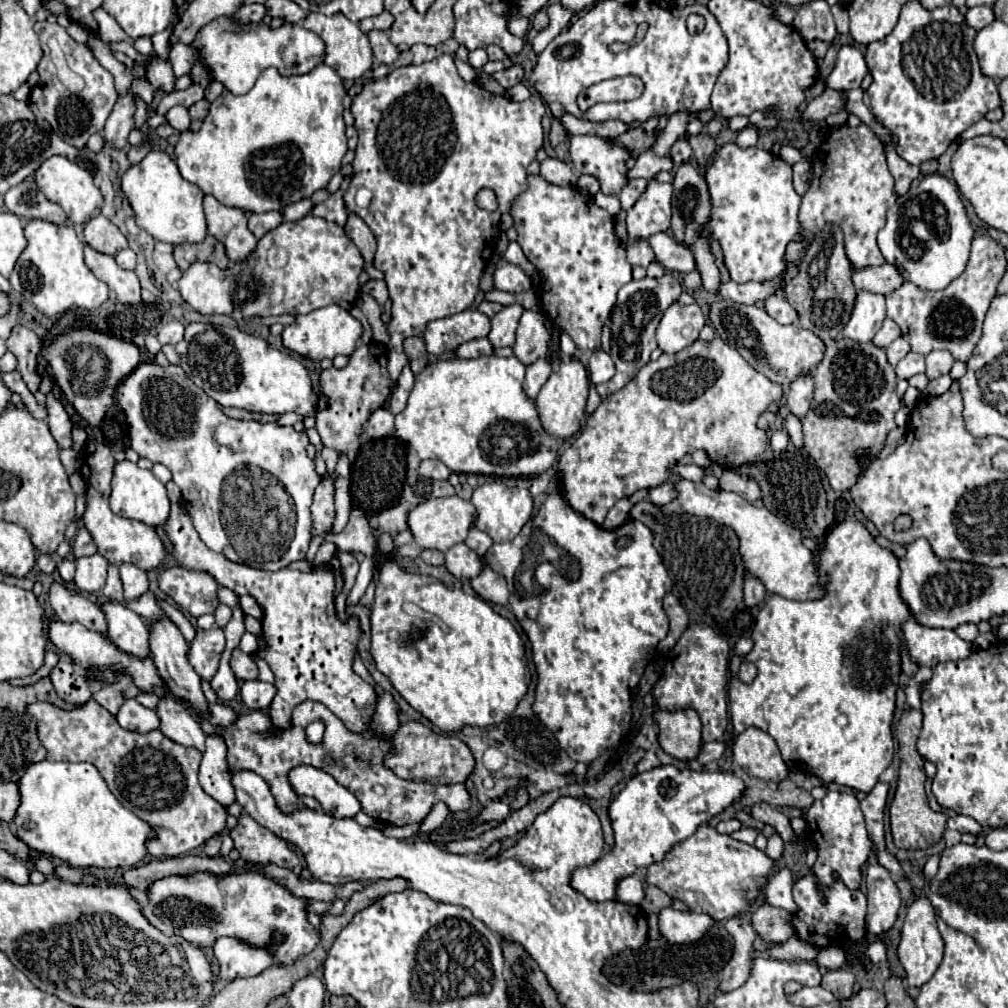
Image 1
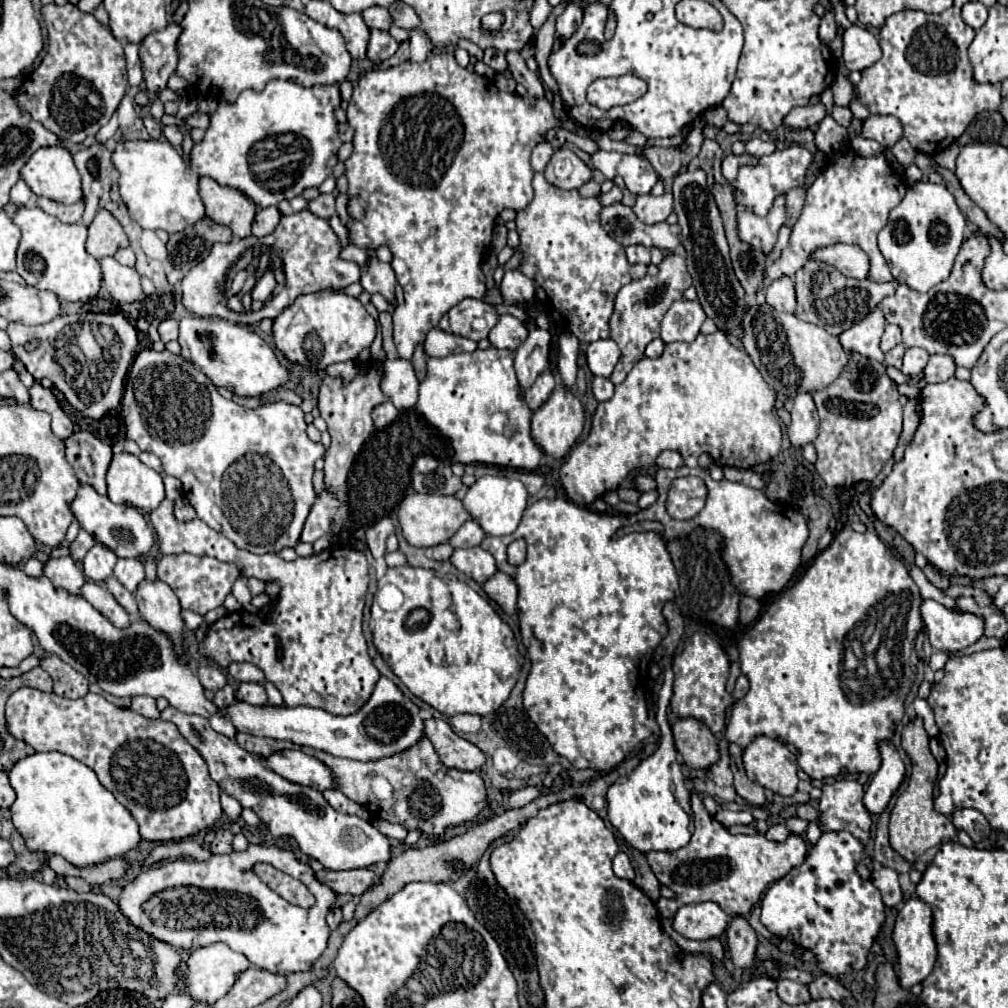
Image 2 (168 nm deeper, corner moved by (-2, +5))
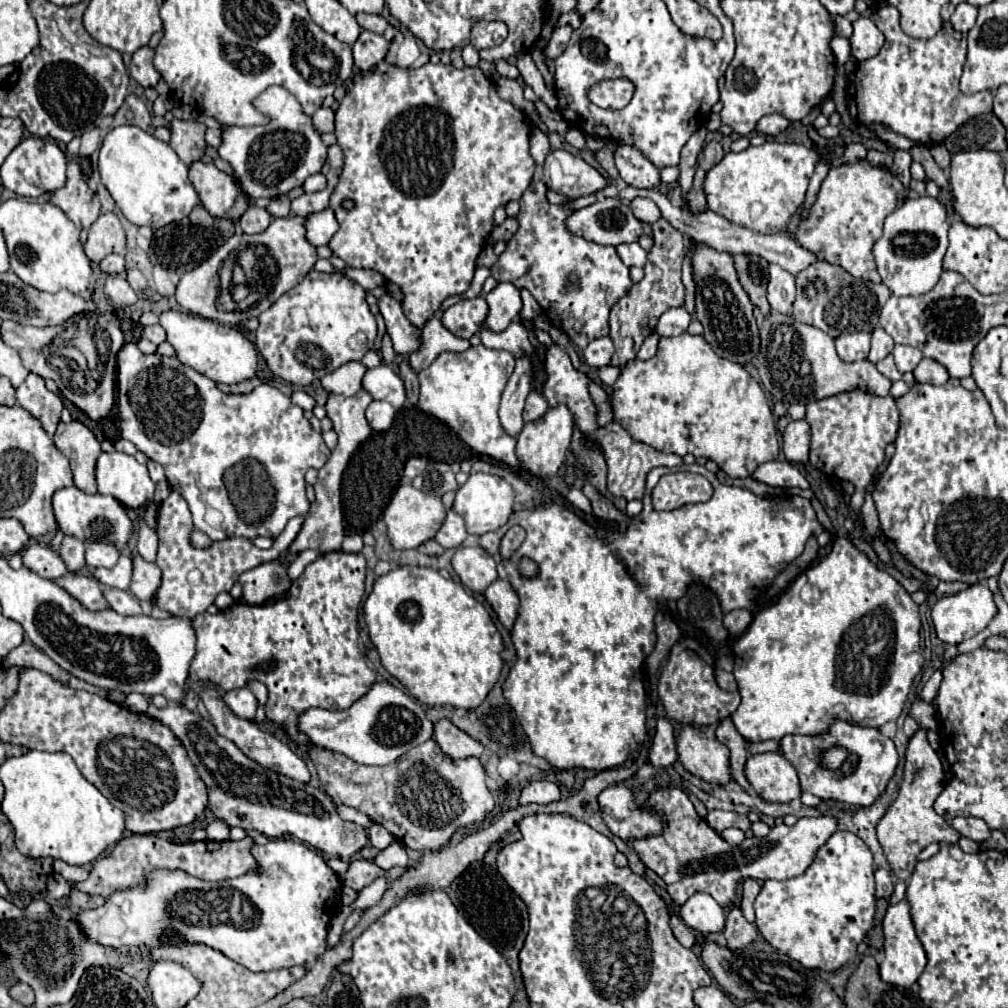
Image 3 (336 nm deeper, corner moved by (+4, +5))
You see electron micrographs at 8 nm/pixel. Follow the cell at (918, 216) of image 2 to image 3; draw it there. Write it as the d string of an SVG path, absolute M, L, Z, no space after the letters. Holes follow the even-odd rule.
M907 198L885 218L883 236L873 244L873 256L883 284L895 296L927 294L943 272L943 256L947 250L949 218L947 208L937 198Z

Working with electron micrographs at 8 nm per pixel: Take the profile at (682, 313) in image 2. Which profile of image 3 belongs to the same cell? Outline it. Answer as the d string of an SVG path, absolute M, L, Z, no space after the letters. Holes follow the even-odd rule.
M671 308L661 314L655 332L659 336L681 336L687 332L693 316L685 308Z

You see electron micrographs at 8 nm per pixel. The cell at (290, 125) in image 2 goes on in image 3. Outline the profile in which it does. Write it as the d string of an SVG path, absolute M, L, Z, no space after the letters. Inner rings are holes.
M269 86L253 106L269 118L263 126L223 126L219 156L227 160L249 198L275 198L295 186L303 186L307 176L321 172L327 146L313 128L313 118L303 112L297 98L283 86Z

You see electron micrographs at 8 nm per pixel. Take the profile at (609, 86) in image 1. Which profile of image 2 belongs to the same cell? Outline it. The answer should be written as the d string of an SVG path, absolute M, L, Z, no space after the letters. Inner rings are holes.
M637 76L599 78L591 82L587 90L587 100L597 108L613 108L613 106L635 102L645 92L647 92L647 84Z

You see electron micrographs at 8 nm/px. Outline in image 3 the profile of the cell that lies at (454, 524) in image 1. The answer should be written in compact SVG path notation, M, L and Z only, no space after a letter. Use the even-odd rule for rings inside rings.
M399 486L383 514L383 520L387 524L387 534L393 548L407 550L407 548L419 548L423 542L435 538L437 530L445 522L445 516L447 516L447 510L439 496L425 494L413 486Z

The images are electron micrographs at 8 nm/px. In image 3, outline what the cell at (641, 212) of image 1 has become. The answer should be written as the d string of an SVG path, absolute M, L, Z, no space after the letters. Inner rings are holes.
M635 198L635 200L631 202L631 210L633 210L633 214L635 214L641 222L645 222L645 224L655 224L655 222L661 218L661 210L659 210L657 204L655 204L653 200L649 200L649 198Z

